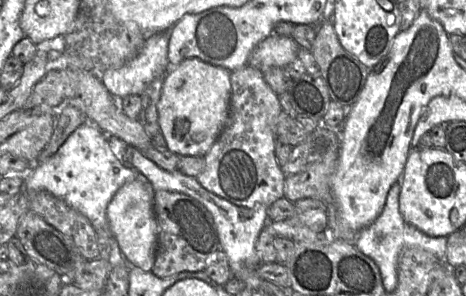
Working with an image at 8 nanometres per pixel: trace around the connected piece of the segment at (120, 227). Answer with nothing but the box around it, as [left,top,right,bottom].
[106,178,158,271]

